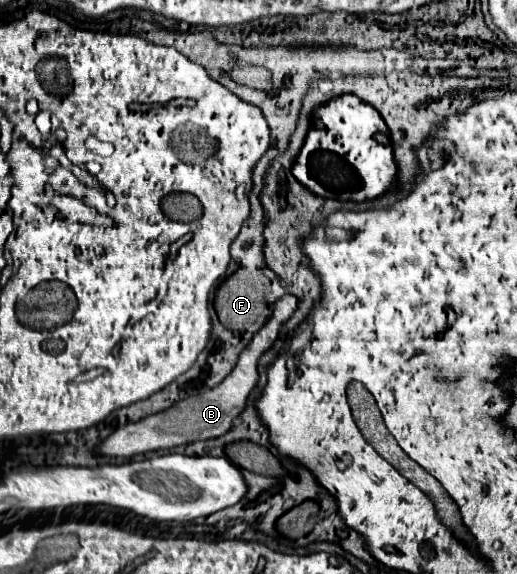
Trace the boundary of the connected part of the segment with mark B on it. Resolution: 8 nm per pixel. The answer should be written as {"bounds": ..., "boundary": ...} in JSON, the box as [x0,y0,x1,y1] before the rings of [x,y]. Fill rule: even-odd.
{"bounds":[98,294,298,458],"boundary":[[[288,294],[276,302],[274,318],[270,318],[266,322],[266,326],[258,334],[254,334],[252,342],[240,354],[240,360],[234,368],[234,374],[230,378],[226,378],[218,388],[202,392],[200,396],[194,396],[194,398],[186,398],[186,400],[178,402],[176,406],[172,406],[168,412],[160,412],[156,416],[146,416],[140,422],[132,422],[132,424],[118,428],[116,434],[110,434],[100,444],[98,454],[130,458],[136,454],[154,452],[154,450],[168,450],[168,448],[176,448],[176,446],[182,446],[182,444],[188,444],[194,440],[210,440],[210,438],[218,438],[222,434],[226,434],[234,426],[234,420],[244,412],[248,396],[252,394],[252,390],[258,384],[258,360],[260,360],[260,356],[276,342],[282,324],[296,312],[296,308],[298,306],[292,304]]]}

